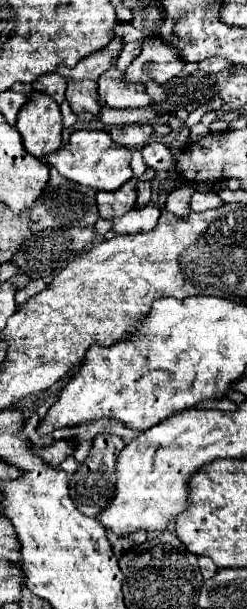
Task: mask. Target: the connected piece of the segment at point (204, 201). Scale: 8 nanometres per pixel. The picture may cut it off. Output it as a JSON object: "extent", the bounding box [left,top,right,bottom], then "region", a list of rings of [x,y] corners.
{"extent":[189,192,223,212],"region":[[[193,192],[191,200],[189,200],[189,206],[193,212],[203,212],[203,210],[211,210],[211,208],[219,208],[223,206],[223,202],[219,200],[219,196],[215,192]]]}

